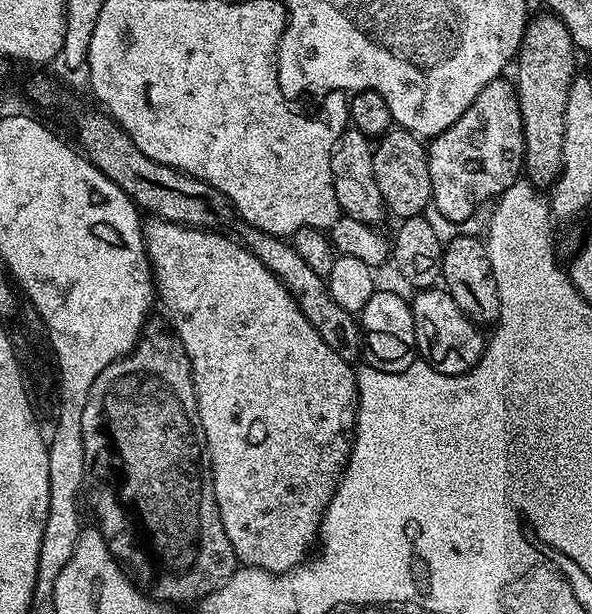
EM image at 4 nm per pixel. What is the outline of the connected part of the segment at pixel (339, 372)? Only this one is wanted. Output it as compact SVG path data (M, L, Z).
M155 217L149 218L143 229L159 302L164 302L172 318L171 330L182 341L186 357L190 357L222 529L226 529L226 537L230 537L230 545L234 545L243 566L273 571L275 575L292 571L317 546L324 511L352 452L356 430L353 364L338 357L318 337L318 329L306 321L283 281L270 273L243 242L235 243L216 229L186 227Z

